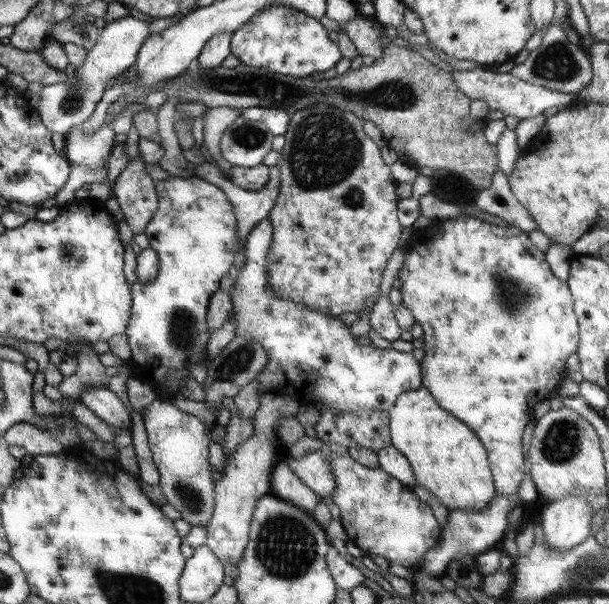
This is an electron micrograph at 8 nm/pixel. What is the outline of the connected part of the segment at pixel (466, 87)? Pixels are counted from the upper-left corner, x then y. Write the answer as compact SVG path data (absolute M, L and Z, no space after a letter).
M491 67L473 70L453 71L459 89L475 100L485 101L488 108L495 108L505 116L518 116L520 120L535 117L552 105L571 105L576 102L572 94L555 92L548 88L525 82L511 73L498 73Z

